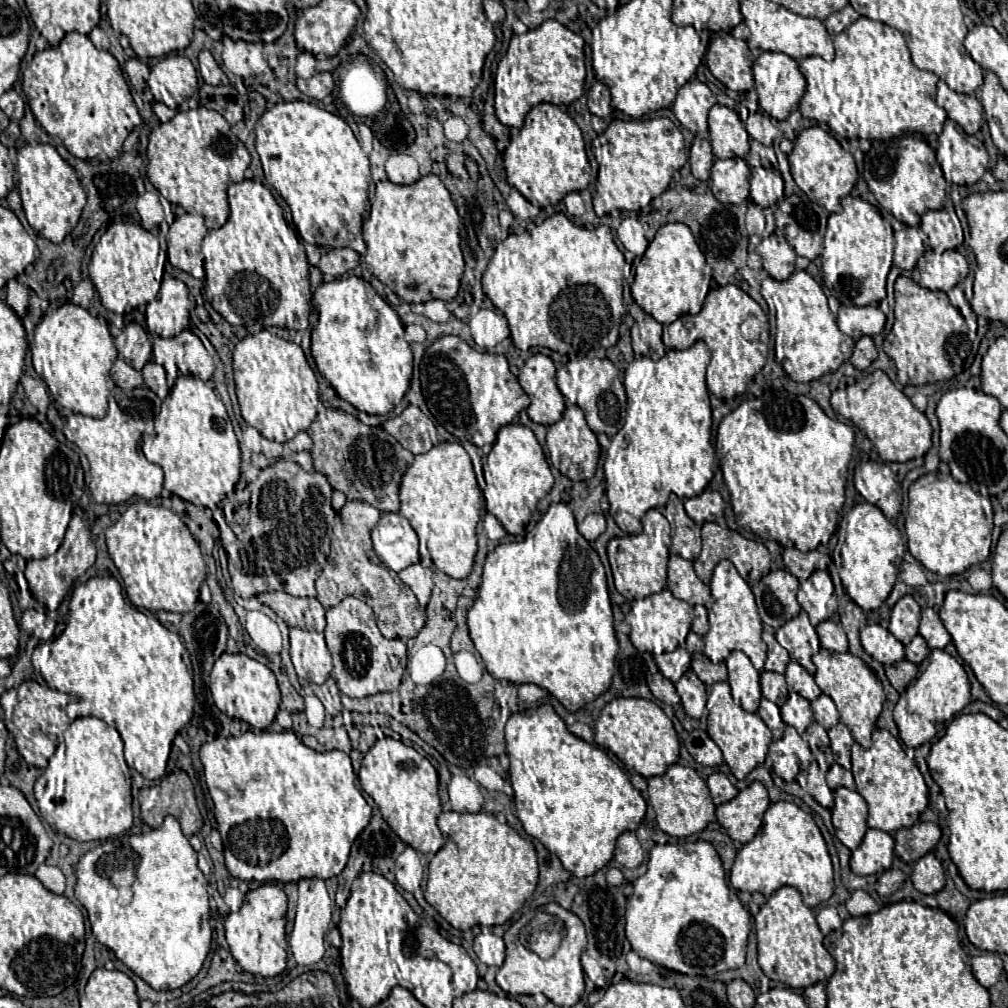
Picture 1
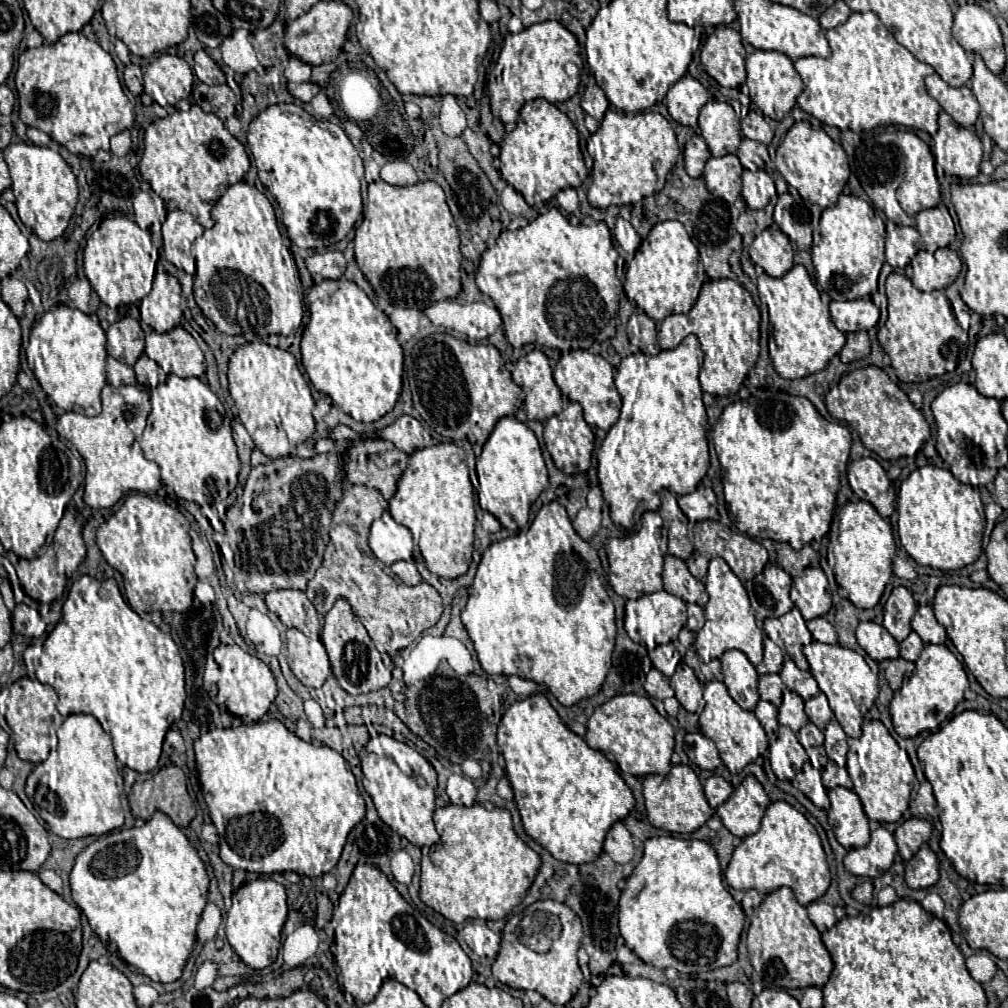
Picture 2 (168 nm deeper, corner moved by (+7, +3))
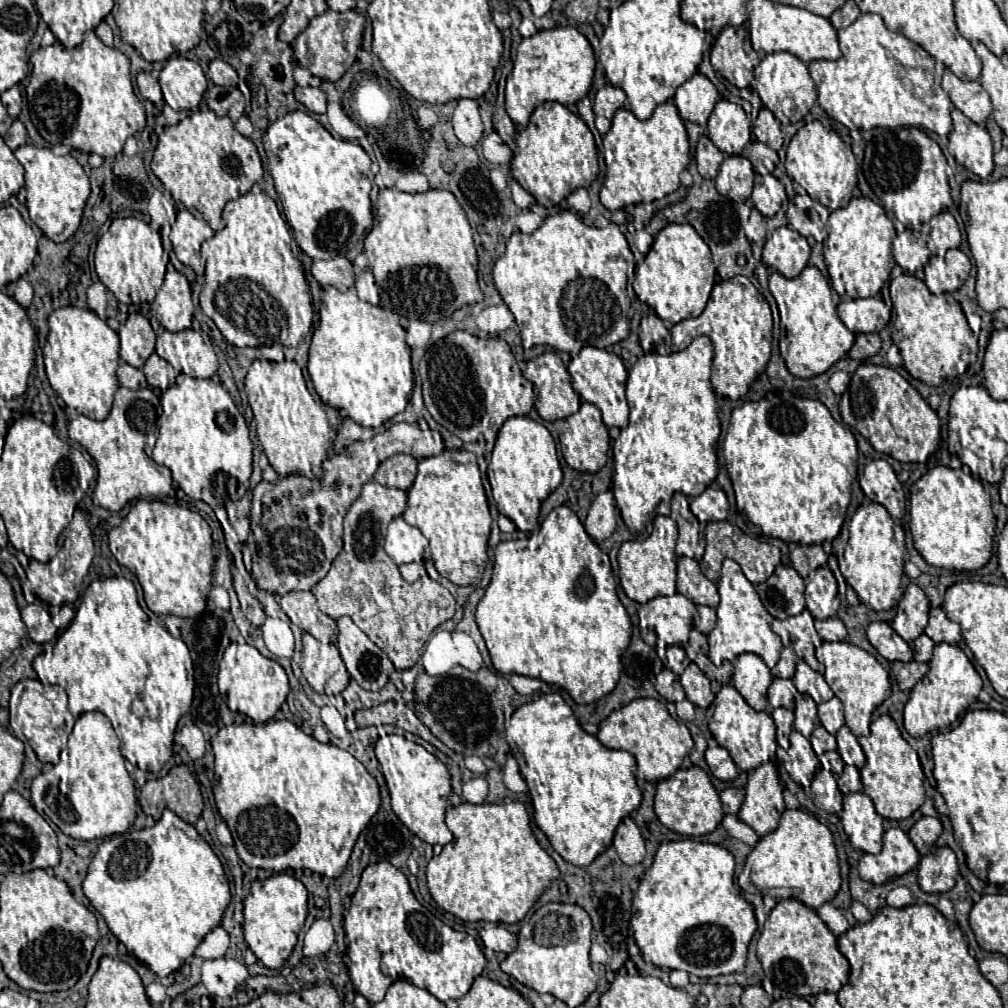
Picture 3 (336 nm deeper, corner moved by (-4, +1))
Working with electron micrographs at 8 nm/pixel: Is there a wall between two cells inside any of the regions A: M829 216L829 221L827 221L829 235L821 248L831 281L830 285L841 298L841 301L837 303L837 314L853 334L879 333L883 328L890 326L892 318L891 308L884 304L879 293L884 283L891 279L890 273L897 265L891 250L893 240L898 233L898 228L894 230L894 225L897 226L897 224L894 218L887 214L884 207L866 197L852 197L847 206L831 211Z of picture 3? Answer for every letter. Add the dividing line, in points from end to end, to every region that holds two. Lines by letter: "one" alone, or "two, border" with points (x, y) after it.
A: two, border (878, 296), (858, 297), (841, 301)

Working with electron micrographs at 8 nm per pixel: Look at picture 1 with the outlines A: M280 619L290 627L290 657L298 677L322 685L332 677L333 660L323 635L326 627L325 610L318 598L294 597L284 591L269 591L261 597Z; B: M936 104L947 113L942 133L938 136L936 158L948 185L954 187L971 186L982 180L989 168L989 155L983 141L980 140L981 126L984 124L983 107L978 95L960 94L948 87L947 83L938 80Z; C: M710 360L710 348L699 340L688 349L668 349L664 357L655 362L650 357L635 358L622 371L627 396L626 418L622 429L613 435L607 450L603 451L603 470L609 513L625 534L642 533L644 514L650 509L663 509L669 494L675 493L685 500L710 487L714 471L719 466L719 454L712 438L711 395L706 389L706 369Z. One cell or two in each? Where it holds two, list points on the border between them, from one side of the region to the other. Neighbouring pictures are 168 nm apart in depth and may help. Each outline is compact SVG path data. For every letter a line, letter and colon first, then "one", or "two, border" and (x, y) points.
A: two, border (290, 628), (292, 626), (299, 626), (322, 634)
B: two, border (947, 118), (951, 118), (967, 134), (977, 136)
C: one

